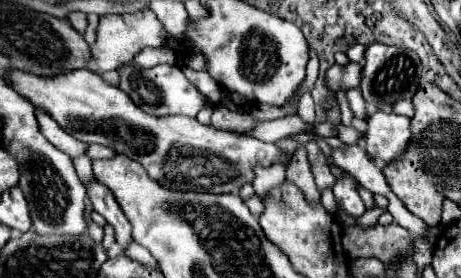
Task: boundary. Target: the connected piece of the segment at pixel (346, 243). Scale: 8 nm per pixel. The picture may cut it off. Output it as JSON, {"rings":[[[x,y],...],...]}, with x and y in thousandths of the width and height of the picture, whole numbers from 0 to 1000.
{"rings":[[[866,806],[809,813],[783,827],[779,813],[751,817],[742,853],[742,885],[757,928],[813,921],[826,942],[848,942],[866,906],[883,899],[892,849]]]}

